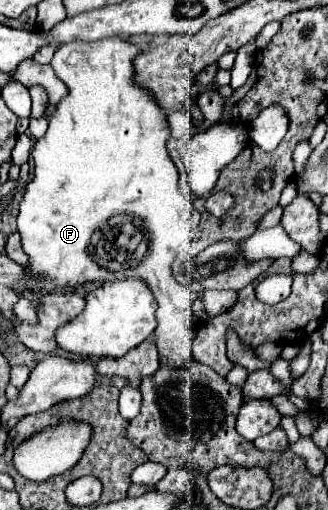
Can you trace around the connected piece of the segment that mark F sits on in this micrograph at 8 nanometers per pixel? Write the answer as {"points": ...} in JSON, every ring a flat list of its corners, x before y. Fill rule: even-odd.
{"points":[[111,36,111,38,103,38,103,40,95,40,95,42,79,42,79,40,75,40,75,42,63,44,63,46,57,50,57,54,55,54,53,60,51,60,51,66,53,66,57,78,59,78,63,84,69,86,69,94,59,100,59,106,55,108,53,116,49,118,49,130,47,130,47,134,45,134,43,138,39,138,39,140,35,142,35,146,33,146,33,152,31,152,31,154,33,154,33,162,35,162,35,176,33,176,33,180,25,186,25,198,23,198,21,208,19,208,17,226,19,226,19,234,21,234,21,238,23,238,23,250,25,250,25,252,29,254,29,258,31,258,31,262,29,262,29,272,31,272,33,276,43,276,43,286,27,286,27,288,33,290,33,292,41,292,41,294,45,294,45,292,57,292,63,284,83,284,83,282,97,282,97,280,101,280,101,282,107,282,107,280,109,280,109,282,111,282,111,280,123,280,123,278,143,278,145,282,149,282,149,286,153,288,151,292,157,296,157,304,159,304,159,308,157,308,157,322,159,322,159,324,157,324,157,328,155,328,155,344,157,344,157,348,159,348,159,360,161,360,161,364,165,364,165,366,169,366,169,368,183,368,183,366,189,366,191,360,193,360,193,358,191,358,191,340,193,340,195,324,187,318,187,310,191,310,191,304,193,304,193,300,195,300,197,296,195,296,187,286,179,286,179,284,175,282,175,278,173,278,173,274,171,274,171,264,173,264,173,260,175,260,175,256,177,256,177,250,179,250,183,238,189,238,189,234,191,234,191,230,193,230,193,212,195,212,195,206,193,206,191,198,185,198,185,196,179,192,179,184,177,184,179,172,177,172,173,160,171,160,169,154,167,154,167,146,165,146,165,144,167,144,167,138,171,136,171,128,169,128,165,110,155,102,155,98,151,98,151,94,147,94,147,90,143,90,143,86,139,86,139,84,135,82,133,60,135,60,137,56,139,56,139,48,137,48,135,44,131,44,129,40,121,38,121,36],[117,214,135,214,135,216,139,216,139,218,143,220,145,228,149,230,149,250,147,250,145,258,143,258,137,266,105,266,105,262,99,264,99,258,93,258,93,254,91,254,91,250,89,250,89,246,91,246,91,234,97,232,97,230,101,230,101,228,107,224,107,220,113,218,113,216,117,216]]}

